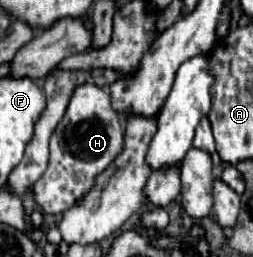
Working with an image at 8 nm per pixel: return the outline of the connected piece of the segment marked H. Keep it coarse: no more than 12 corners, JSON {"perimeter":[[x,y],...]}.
{"perimeter":[[78,85],[32,187],[70,209],[122,151],[110,95]]}

